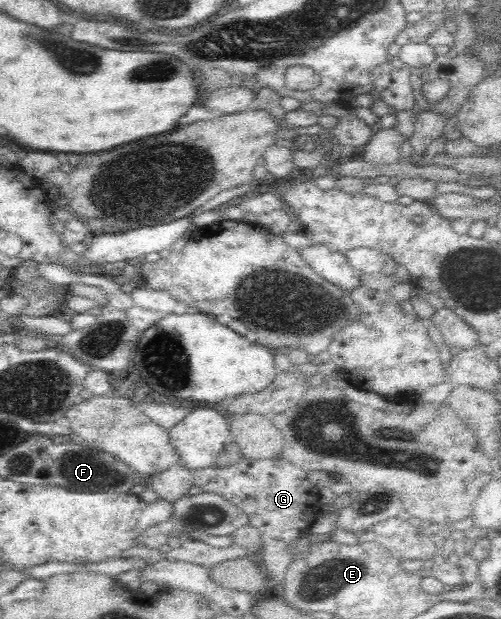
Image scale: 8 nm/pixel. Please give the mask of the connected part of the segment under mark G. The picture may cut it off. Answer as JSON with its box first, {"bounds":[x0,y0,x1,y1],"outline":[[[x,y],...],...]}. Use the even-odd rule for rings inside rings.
{"bounds":[192,456,321,595],"outline":[[[240,456],[233,464],[227,467],[212,466],[192,472],[192,485],[198,486],[202,492],[220,494],[230,500],[244,511],[248,517],[248,524],[256,528],[261,535],[261,546],[263,546],[263,573],[268,581],[268,588],[273,588],[274,595],[280,595],[283,582],[290,566],[290,560],[286,557],[284,546],[295,537],[302,537],[309,530],[310,524],[314,522],[321,507],[318,496],[318,487],[306,480],[306,472],[294,468],[292,463],[282,459],[253,459]]]}

